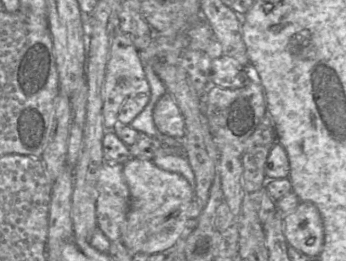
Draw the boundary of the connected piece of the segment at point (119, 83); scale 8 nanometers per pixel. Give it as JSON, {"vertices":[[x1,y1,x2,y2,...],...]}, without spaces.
{"vertices":[[121,31,113,36,103,85,103,125,112,130,117,125,130,125,150,100,150,87,139,50]]}

